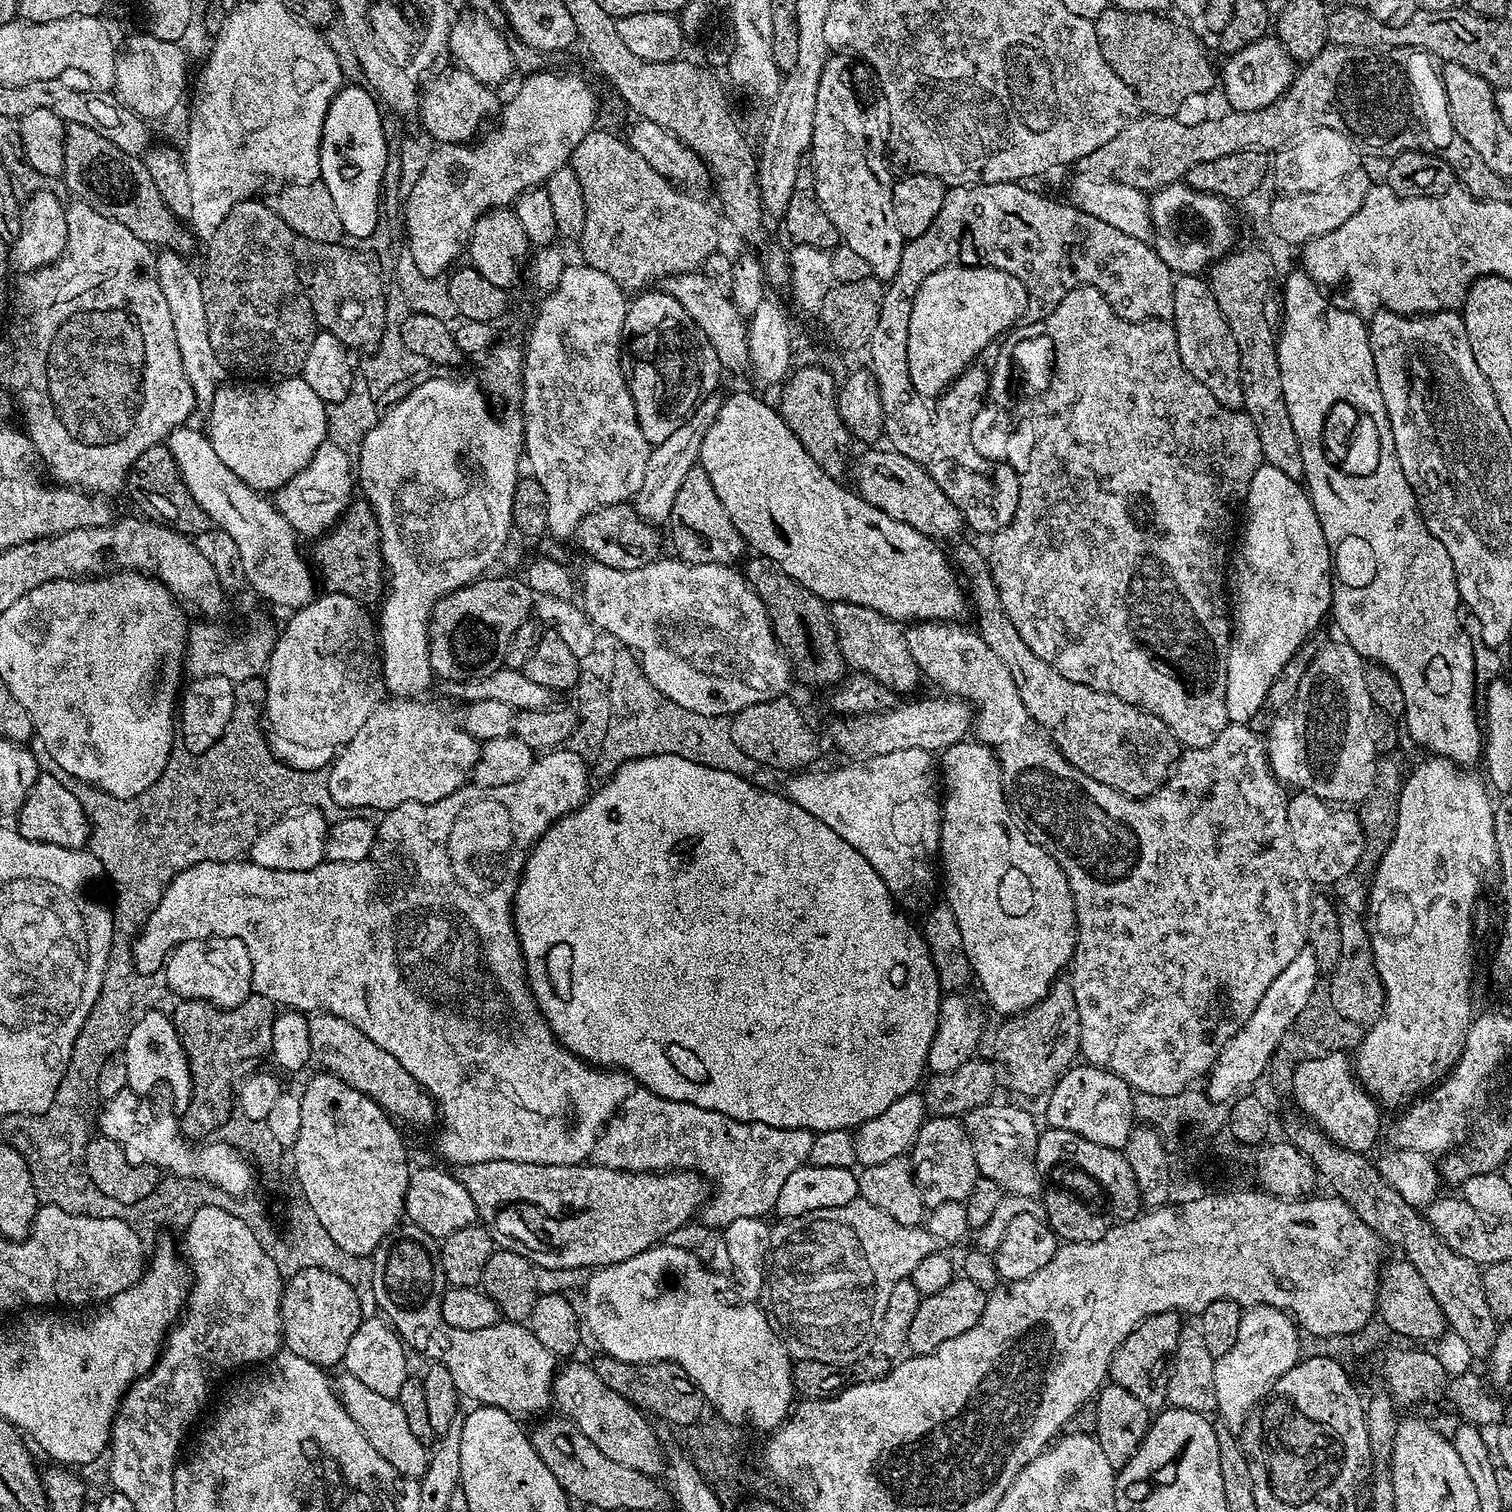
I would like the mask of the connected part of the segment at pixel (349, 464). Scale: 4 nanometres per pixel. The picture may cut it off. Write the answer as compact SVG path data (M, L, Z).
M325 442L314 454L314 458L290 482L281 484L274 493L276 509L290 522L301 536L319 538L329 532L336 521L348 511L354 499L354 460L349 449Z

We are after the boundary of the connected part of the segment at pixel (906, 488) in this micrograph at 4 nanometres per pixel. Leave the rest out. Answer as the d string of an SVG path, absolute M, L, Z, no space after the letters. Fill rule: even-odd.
M876 450L865 451L868 453L861 458L860 465L856 468L856 484L854 483L854 488L863 500L870 502L870 506L890 514L890 518L894 518L898 522L906 522L910 526L914 526L914 530L918 530L922 534L931 536L940 542L945 542L944 540L950 539L951 536L958 535L962 530L965 531L966 525L963 514L959 512L957 506L954 506L954 502L939 489L937 482L934 482L922 465L912 461L903 451L872 451Z

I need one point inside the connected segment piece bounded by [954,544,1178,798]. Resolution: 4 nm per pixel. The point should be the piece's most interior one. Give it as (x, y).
(1116, 743)

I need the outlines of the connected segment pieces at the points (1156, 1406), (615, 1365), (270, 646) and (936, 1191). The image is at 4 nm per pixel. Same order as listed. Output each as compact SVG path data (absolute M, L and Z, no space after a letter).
M1163 1312L1148 1316L1141 1324L1133 1327L1132 1333L1122 1341L1112 1354L1108 1367L1111 1383L1122 1386L1122 1390L1130 1390L1142 1406L1149 1410L1160 1410L1166 1404L1168 1386L1168 1370L1170 1361L1176 1354L1182 1316L1179 1312Z
M600 1354L596 1361L591 1361L590 1366L596 1371L598 1378L602 1378L606 1386L610 1386L610 1390L622 1394L622 1398L635 1404L645 1414L661 1416L672 1424L692 1424L706 1412L704 1396L696 1389L686 1370L668 1360L656 1360L652 1364L631 1364Z
M252 616L237 632L227 632L218 622L193 623L186 640L186 672L192 680L221 676L233 682L252 680L263 673L272 657L278 631L268 616Z
M937 1116L925 1119L910 1153L916 1184L929 1209L942 1203L965 1201L974 1190L978 1179L974 1162L974 1146L964 1129L963 1119L954 1116Z

